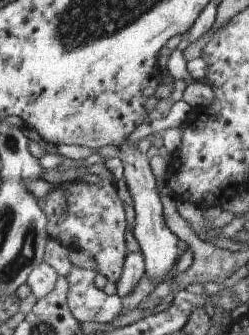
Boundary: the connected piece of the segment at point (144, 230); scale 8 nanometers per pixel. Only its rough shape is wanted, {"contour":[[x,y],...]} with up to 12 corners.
{"contour":[[139,126],[119,148],[135,209],[134,234],[147,274],[162,282],[181,257],[166,226],[150,154],[136,142]]}

